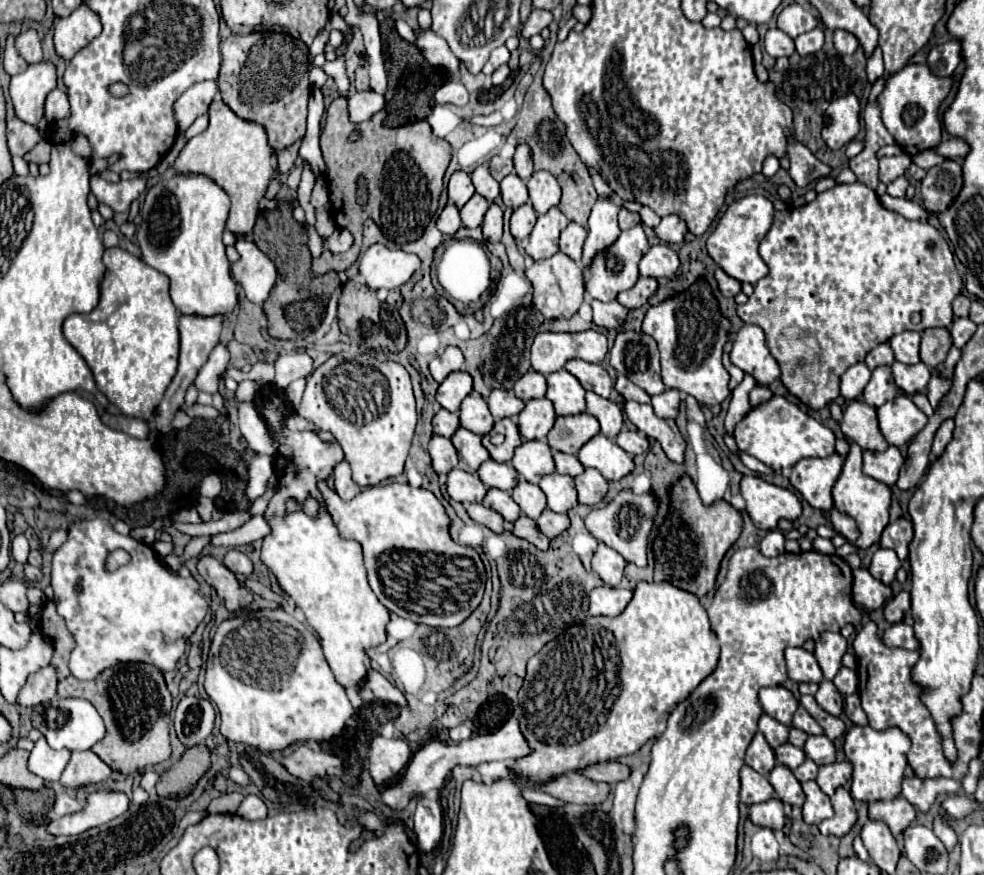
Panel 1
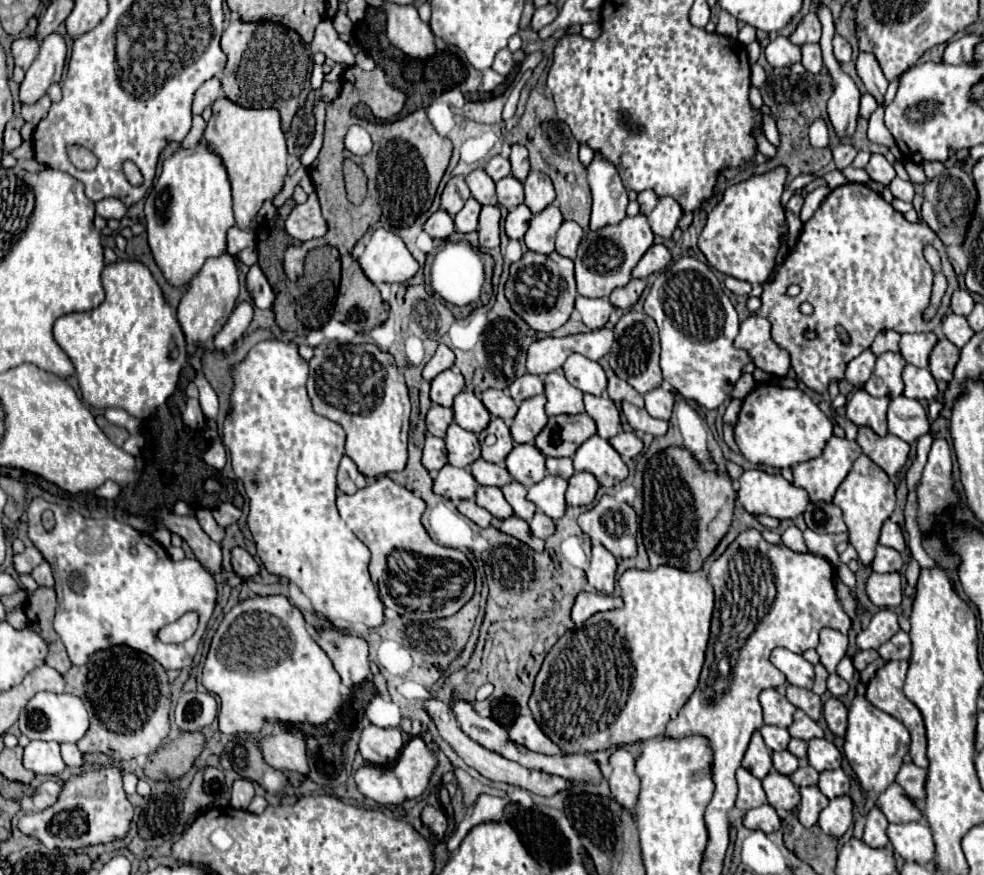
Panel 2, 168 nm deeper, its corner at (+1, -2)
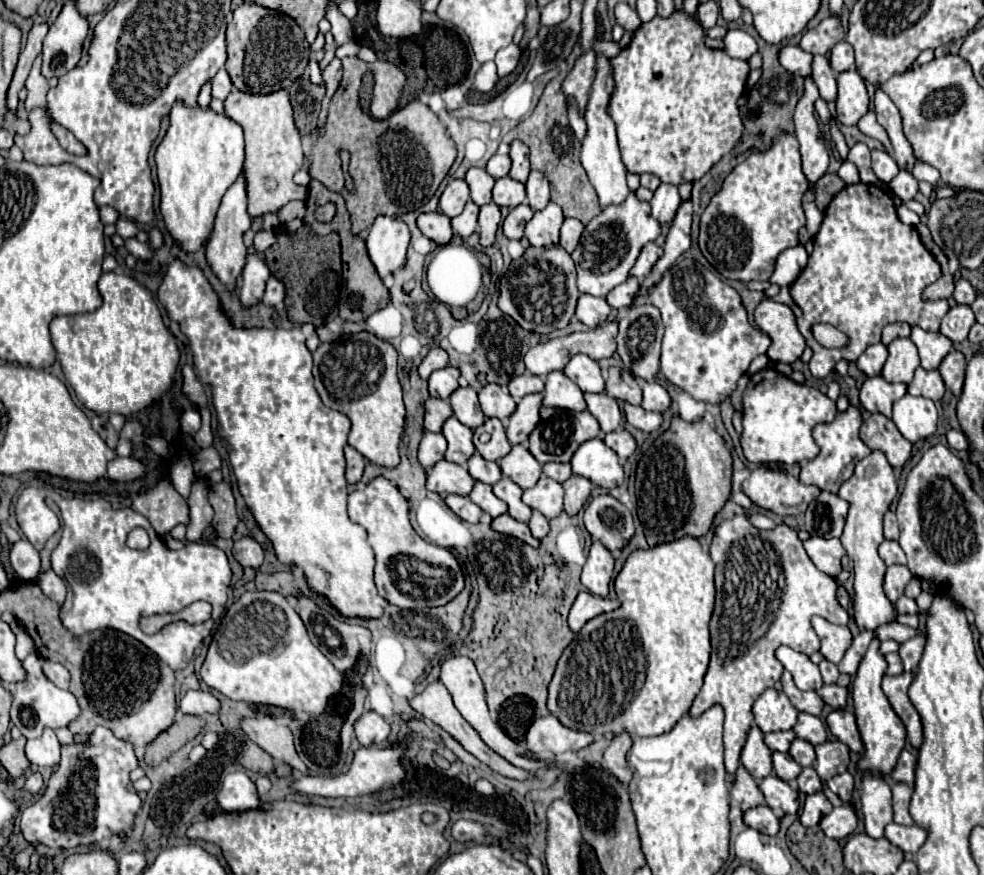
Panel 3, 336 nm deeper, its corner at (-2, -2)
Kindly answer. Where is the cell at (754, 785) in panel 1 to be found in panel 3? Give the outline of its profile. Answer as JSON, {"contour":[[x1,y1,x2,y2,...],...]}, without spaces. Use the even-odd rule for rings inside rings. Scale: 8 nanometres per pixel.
{"contour":[[744,766,736,770,736,782,730,790,730,806,738,806,740,810,756,808,764,802,764,796,756,784,756,780,748,774]]}

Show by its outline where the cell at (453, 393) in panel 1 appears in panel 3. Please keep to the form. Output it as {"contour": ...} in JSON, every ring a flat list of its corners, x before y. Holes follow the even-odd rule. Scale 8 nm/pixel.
{"contour":[[448,366,448,368,442,368,442,370,432,372,432,376,428,378,430,396,448,400,452,396,452,392,460,386,458,384,458,378,460,378,460,370,454,368,454,366]]}

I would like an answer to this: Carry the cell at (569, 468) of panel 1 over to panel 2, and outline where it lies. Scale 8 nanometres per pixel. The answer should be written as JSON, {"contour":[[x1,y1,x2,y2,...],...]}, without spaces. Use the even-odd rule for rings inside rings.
{"contour":[[547,458,547,472,555,476,563,476,565,480,573,476,573,462,571,458]]}

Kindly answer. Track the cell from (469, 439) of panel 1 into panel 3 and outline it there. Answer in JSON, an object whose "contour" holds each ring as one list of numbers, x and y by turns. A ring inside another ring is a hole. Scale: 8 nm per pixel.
{"contour":[[454,416,450,420,446,420,444,428,442,428,442,434,446,436,448,440,448,450,444,454,444,458,448,462,456,462,460,466,466,466,468,458,474,456,476,448,474,448,474,442,472,442,472,436,474,432,470,428,466,428,464,424,460,424]]}

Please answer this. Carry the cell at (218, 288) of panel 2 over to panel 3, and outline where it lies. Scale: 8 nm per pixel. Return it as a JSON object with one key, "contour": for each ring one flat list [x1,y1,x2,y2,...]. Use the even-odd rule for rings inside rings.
{"contour":[[242,174,238,176,238,180,226,190,218,216,216,216,216,224,214,224,214,232,210,236,210,242,206,246,206,262,210,266,210,270,218,276,218,280,230,290,236,290,236,278,242,274,244,262,246,262,246,246,242,244,242,234,252,226,252,218,246,214,246,184,242,180]]}

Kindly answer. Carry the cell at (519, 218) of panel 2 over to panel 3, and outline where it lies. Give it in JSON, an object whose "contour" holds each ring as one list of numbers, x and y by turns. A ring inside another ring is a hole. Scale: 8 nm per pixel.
{"contour":[[520,204,518,208,510,210,510,214,506,216,504,226,502,226,504,234,508,238,512,238,512,240,520,240,524,236,524,226,528,224,528,220,532,216,534,216,534,212,532,212,532,208,528,204]]}

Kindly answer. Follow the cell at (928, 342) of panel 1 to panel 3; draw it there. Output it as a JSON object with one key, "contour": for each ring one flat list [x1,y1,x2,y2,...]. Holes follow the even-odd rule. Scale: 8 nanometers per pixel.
{"contour":[[950,350,950,354,946,356,946,360,942,360,942,364,938,366,938,372,944,378,946,388,954,396,960,396,960,392,962,392,964,368,966,368,966,360,964,360,964,354,958,352,958,350]]}

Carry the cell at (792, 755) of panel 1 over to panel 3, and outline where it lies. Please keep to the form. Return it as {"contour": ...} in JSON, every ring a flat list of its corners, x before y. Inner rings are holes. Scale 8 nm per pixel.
{"contour":[[774,752,772,754,772,760,774,760,774,772,778,778,790,782,798,776,798,772,802,772,800,764,790,756,790,754,782,754,782,752]]}

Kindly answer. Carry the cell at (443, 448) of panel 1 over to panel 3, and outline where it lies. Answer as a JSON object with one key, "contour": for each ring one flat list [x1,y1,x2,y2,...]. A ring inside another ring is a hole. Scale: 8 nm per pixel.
{"contour":[[426,432,422,442,420,442,418,460,428,470,428,468,432,468,436,462,440,462,444,458,444,452,446,452,446,438,444,438,444,434]]}

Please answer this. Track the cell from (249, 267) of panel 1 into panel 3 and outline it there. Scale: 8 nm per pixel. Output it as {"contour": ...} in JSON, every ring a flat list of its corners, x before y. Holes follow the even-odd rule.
{"contour":[[274,276,268,278,266,282,266,294,262,298,262,304,266,306,276,306,284,300,284,284,280,280,276,280]]}

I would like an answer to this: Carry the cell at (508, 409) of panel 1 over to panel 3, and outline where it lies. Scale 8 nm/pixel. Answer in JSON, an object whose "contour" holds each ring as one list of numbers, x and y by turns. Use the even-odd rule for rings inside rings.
{"contour":[[486,384,486,388,482,388,482,392,478,396,480,396,482,412,488,418,498,418,498,420,506,422,516,412,516,402,512,400,510,392,504,386]]}

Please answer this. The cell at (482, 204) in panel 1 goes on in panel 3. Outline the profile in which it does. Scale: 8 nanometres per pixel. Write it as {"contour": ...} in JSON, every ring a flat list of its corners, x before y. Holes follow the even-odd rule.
{"contour":[[470,200,464,208,464,212,456,218,452,218,452,228,460,238,468,238,478,228,478,206]]}

